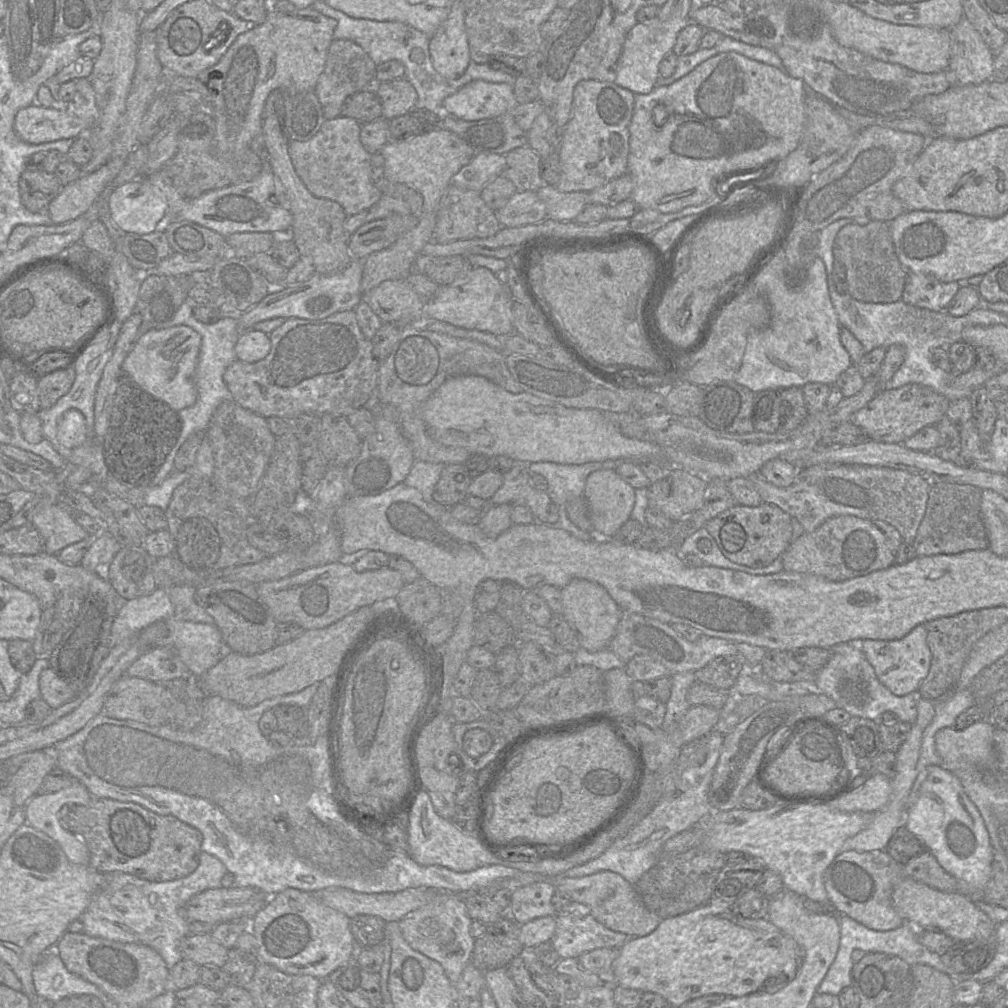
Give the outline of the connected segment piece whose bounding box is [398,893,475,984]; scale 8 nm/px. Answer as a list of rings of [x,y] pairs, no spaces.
[[[450,893],[442,903],[425,905],[402,918],[399,923],[402,936],[414,950],[438,962],[451,983],[456,984],[464,968],[471,962],[475,938],[471,934],[470,916],[463,895],[468,893]]]

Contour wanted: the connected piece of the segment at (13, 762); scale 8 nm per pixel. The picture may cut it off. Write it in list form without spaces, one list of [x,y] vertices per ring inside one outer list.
[[[52,747],[25,752],[6,761],[6,783],[17,806],[24,807],[39,791],[43,780],[57,766]]]

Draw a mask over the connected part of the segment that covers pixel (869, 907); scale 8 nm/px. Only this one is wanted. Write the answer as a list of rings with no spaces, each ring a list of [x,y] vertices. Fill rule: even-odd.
[[[885,850],[858,852],[840,851],[823,875],[829,902],[839,915],[847,915],[867,928],[888,931],[906,921],[892,903],[895,885],[904,877],[904,865],[894,860]]]

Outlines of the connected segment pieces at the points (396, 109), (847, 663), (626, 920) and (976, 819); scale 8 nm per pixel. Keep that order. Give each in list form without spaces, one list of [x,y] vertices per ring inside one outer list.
[[[404,78],[380,82],[376,95],[381,101],[382,117],[388,121],[406,114],[418,100],[415,88]]]
[[[840,643],[832,648],[831,658],[821,668],[815,678],[819,693],[825,694],[836,702],[837,707],[844,709],[850,716],[858,716],[876,722],[885,712],[897,715],[900,721],[914,724],[917,719],[917,703],[921,695],[913,691],[905,696],[894,695],[877,678],[874,668],[864,653],[854,645]]]
[[[599,871],[586,876],[556,877],[551,880],[555,889],[570,901],[586,905],[601,924],[613,931],[643,937],[652,933],[661,921],[644,905],[635,886],[616,872]]]
[[[941,765],[928,768],[918,797],[906,809],[903,825],[913,833],[949,874],[983,891],[992,876],[993,848],[984,820],[957,776]]]

